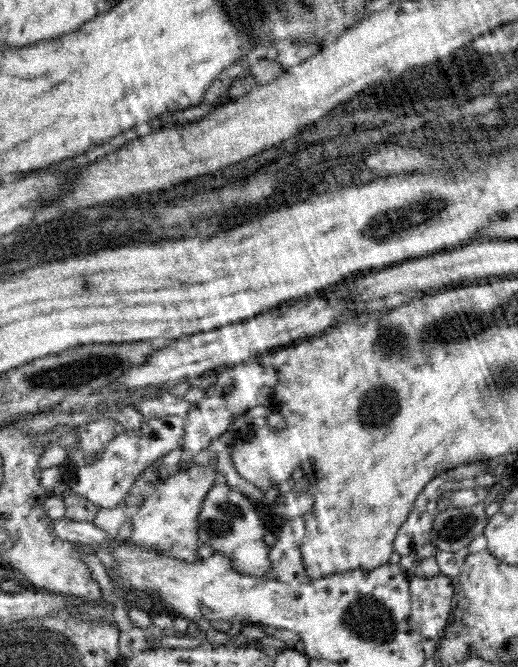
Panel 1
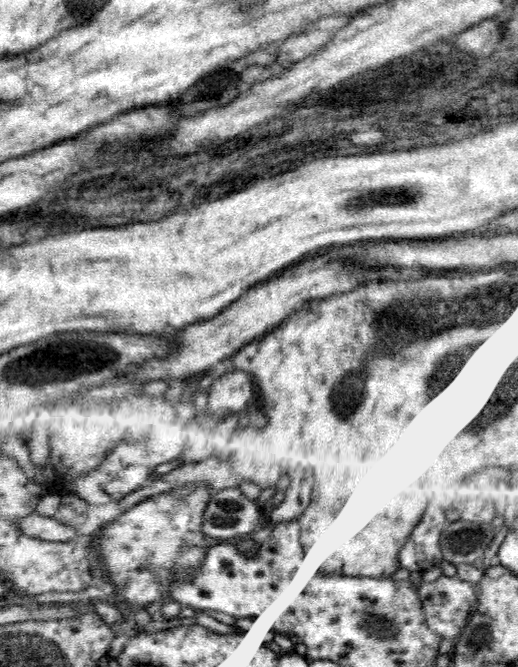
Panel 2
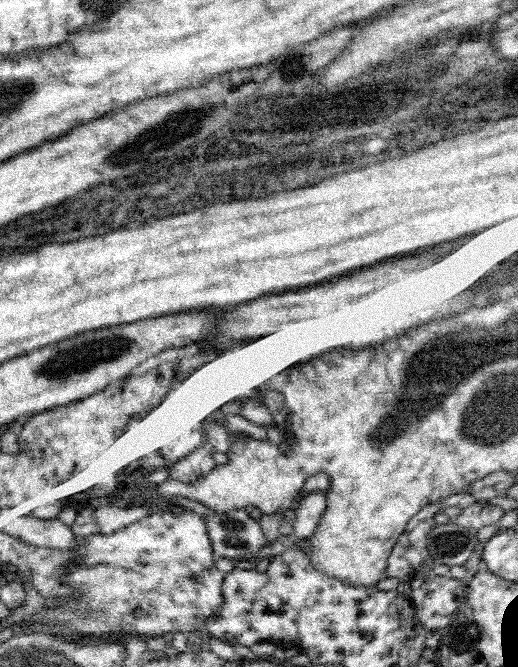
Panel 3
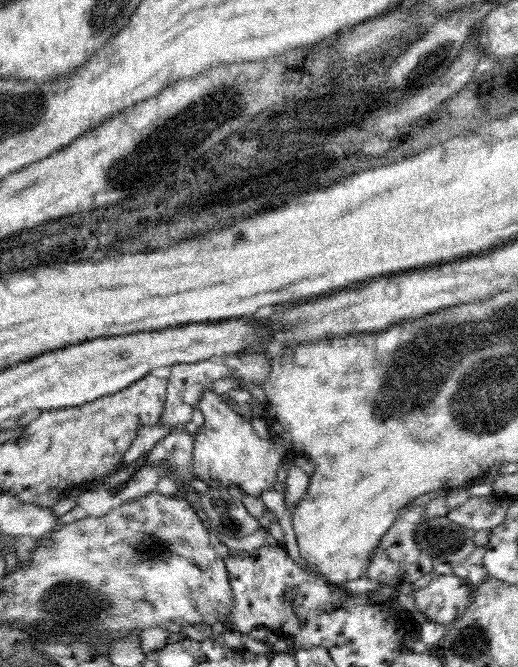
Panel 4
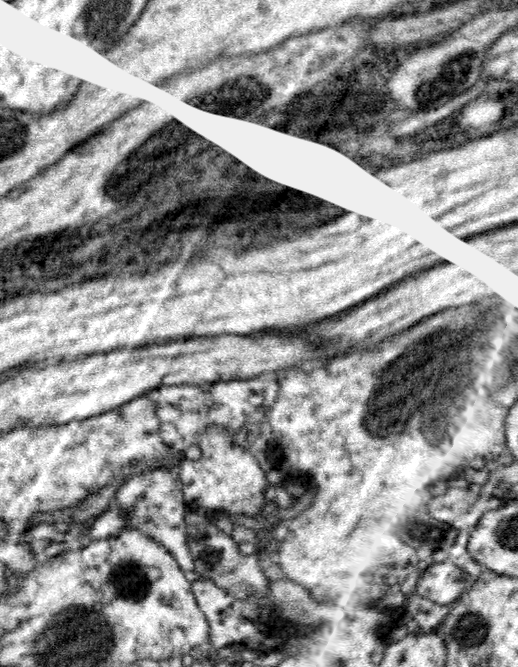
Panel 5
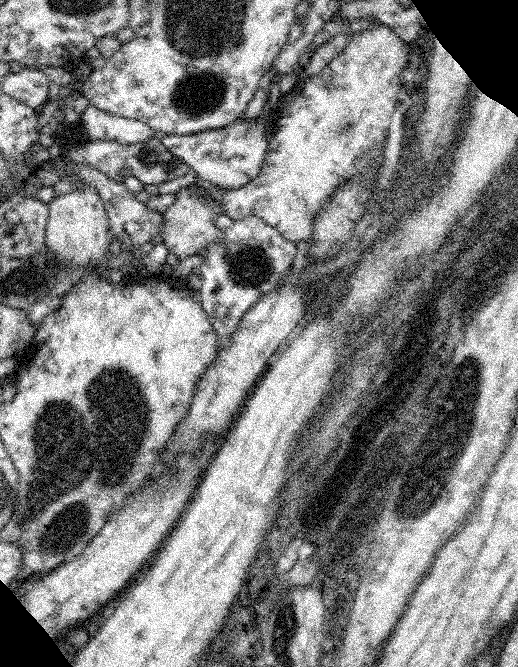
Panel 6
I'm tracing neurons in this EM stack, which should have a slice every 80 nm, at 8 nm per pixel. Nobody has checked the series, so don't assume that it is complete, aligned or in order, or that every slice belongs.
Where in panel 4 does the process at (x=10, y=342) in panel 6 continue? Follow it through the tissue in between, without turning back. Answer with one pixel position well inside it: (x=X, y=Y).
(x=483, y=513)

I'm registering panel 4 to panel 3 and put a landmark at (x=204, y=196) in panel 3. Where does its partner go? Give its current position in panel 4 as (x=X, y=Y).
(x=205, y=217)

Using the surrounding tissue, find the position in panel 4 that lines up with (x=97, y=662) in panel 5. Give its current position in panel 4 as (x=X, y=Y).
(x=103, y=629)

